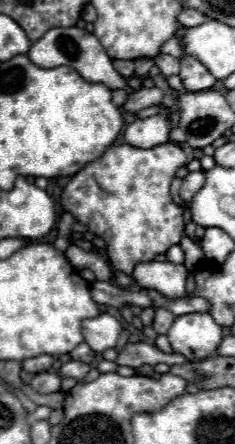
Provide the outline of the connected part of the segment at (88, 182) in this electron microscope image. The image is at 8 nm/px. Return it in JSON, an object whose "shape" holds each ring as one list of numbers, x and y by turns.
{"shape":[[168,141,164,145,152,149,138,149,126,143,114,143,104,151,104,155,92,163,88,163,82,171,78,171,70,183,64,187,60,203,62,207,74,215,74,219,84,225,96,237,106,241,106,257,112,269,130,275,138,263,152,261,156,255,166,253,172,245,180,243,184,237,184,207,176,205,170,195,170,183,178,171,178,167,186,165,188,157,180,145]]}

